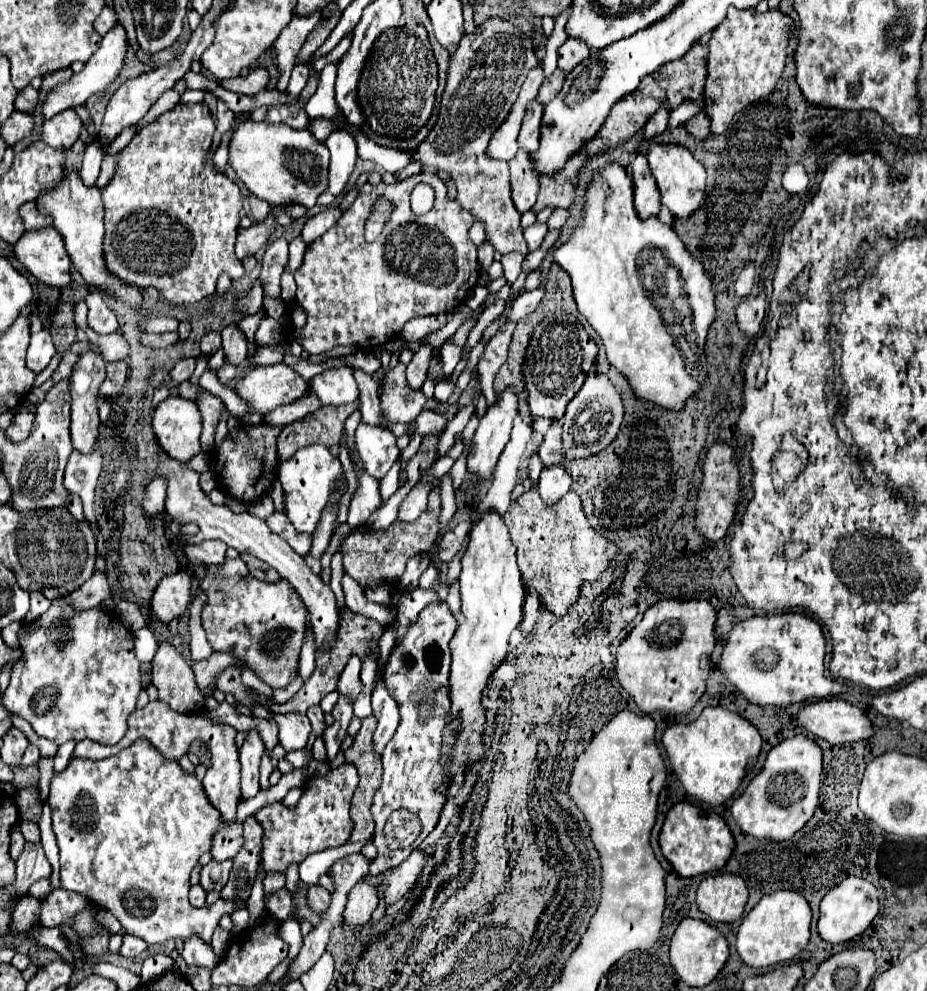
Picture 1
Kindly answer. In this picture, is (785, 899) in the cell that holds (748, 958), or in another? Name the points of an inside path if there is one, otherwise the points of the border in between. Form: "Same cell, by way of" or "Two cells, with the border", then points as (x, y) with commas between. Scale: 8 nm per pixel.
Same cell, by way of (754, 960), (774, 910)

